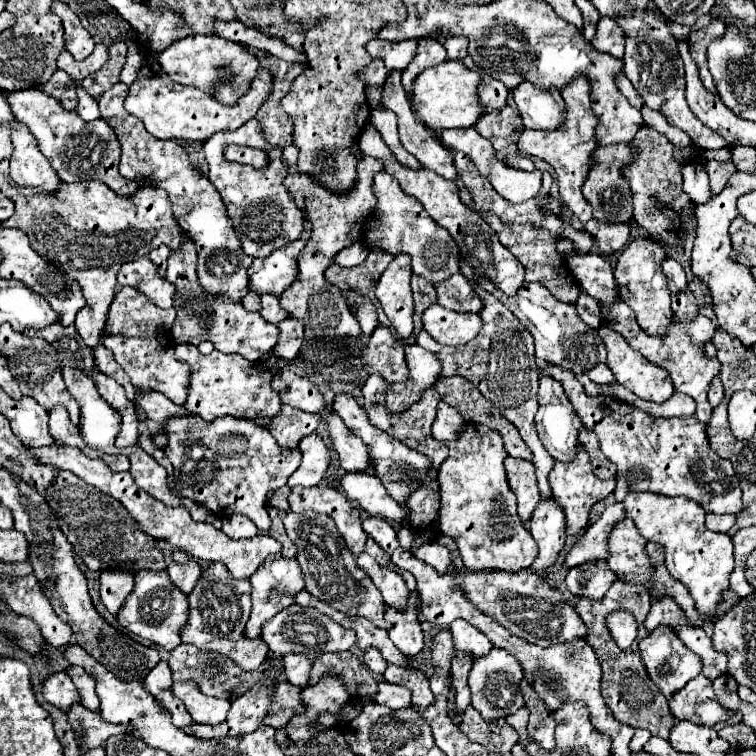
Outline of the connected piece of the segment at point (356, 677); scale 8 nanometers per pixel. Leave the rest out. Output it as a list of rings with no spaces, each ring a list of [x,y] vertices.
[[[351,652],[319,656],[313,662],[309,684],[317,684],[327,670],[333,670],[337,672],[337,676],[343,678],[353,702],[359,702],[359,704],[371,702],[371,696],[377,692],[377,682],[371,670],[365,668],[365,664],[361,664]]]

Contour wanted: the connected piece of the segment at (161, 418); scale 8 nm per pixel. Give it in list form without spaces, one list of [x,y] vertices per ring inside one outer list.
[[[159,392],[137,394],[137,404],[145,412],[145,416],[155,422],[165,422],[173,416],[189,416],[189,412],[183,406],[173,404],[171,400],[167,400],[167,396],[163,396]]]

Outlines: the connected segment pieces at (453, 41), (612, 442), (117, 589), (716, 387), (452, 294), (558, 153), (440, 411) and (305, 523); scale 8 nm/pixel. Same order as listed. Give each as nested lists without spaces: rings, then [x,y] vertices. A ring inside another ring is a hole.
[[[439,36],[437,40],[447,48],[449,60],[461,60],[461,62],[465,62],[471,70],[475,68],[471,56],[467,54],[467,44],[469,44],[469,40],[465,40],[463,36],[447,36],[447,38],[445,38],[445,36]]]
[[[541,364],[541,374],[553,376],[561,386],[565,388],[565,394],[569,396],[571,404],[575,406],[577,414],[581,416],[583,424],[591,428],[601,444],[603,454],[617,466],[617,488],[613,492],[615,502],[623,502],[627,492],[657,492],[663,496],[687,496],[705,508],[707,514],[737,514],[743,508],[741,500],[741,488],[735,480],[735,472],[729,460],[719,458],[713,450],[709,450],[705,428],[707,424],[701,424],[695,416],[683,416],[683,418],[653,418],[647,412],[633,408],[625,402],[619,402],[611,396],[587,396],[585,388],[577,382],[573,372],[565,372],[565,368],[557,368],[555,364]]]
[[[105,570],[101,574],[101,600],[111,614],[117,614],[135,586],[133,574],[123,570]]]
[[[715,376],[711,382],[711,388],[709,388],[709,402],[711,402],[711,406],[717,406],[721,400],[723,400],[723,384],[721,384],[721,378]]]
[[[459,272],[455,276],[451,276],[449,280],[437,284],[435,288],[437,288],[439,304],[443,308],[447,308],[447,310],[455,310],[455,312],[475,312],[477,314],[483,308],[481,298],[477,296],[477,292],[469,284],[469,280],[465,276],[461,276]]]
[[[577,76],[573,82],[569,82],[569,86],[561,88],[561,96],[563,102],[567,106],[567,114],[565,114],[565,122],[557,128],[557,130],[549,130],[549,132],[527,132],[523,130],[517,146],[523,154],[535,156],[535,158],[543,158],[547,164],[551,164],[551,168],[557,174],[557,182],[559,182],[559,196],[563,200],[563,204],[585,224],[591,218],[591,206],[585,200],[581,188],[587,180],[589,174],[589,166],[593,164],[593,152],[597,150],[597,138],[595,138],[595,128],[597,128],[597,116],[593,116],[591,104],[589,104],[589,94],[591,94],[591,86],[589,80],[585,76]]]
[[[445,402],[437,406],[437,418],[431,426],[431,432],[437,440],[457,440],[457,436],[463,432],[463,426],[465,420],[453,406]]]
[[[287,512],[287,516],[283,518],[283,526],[287,536],[295,542],[299,550],[297,562],[303,570],[309,594],[313,594],[321,602],[327,602],[339,612],[363,616],[379,628],[389,628],[389,622],[385,622],[385,600],[381,600],[381,592],[377,592],[369,576],[361,572],[361,568],[357,568],[357,562],[341,534],[337,532],[337,526],[333,524],[331,516],[323,512]]]

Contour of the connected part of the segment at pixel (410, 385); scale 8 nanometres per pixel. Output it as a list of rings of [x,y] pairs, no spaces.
[[[417,344],[405,346],[405,362],[409,368],[409,378],[399,384],[391,384],[385,390],[385,408],[391,414],[401,414],[409,410],[415,400],[421,400],[427,388],[433,388],[441,378],[441,362],[437,356]]]

